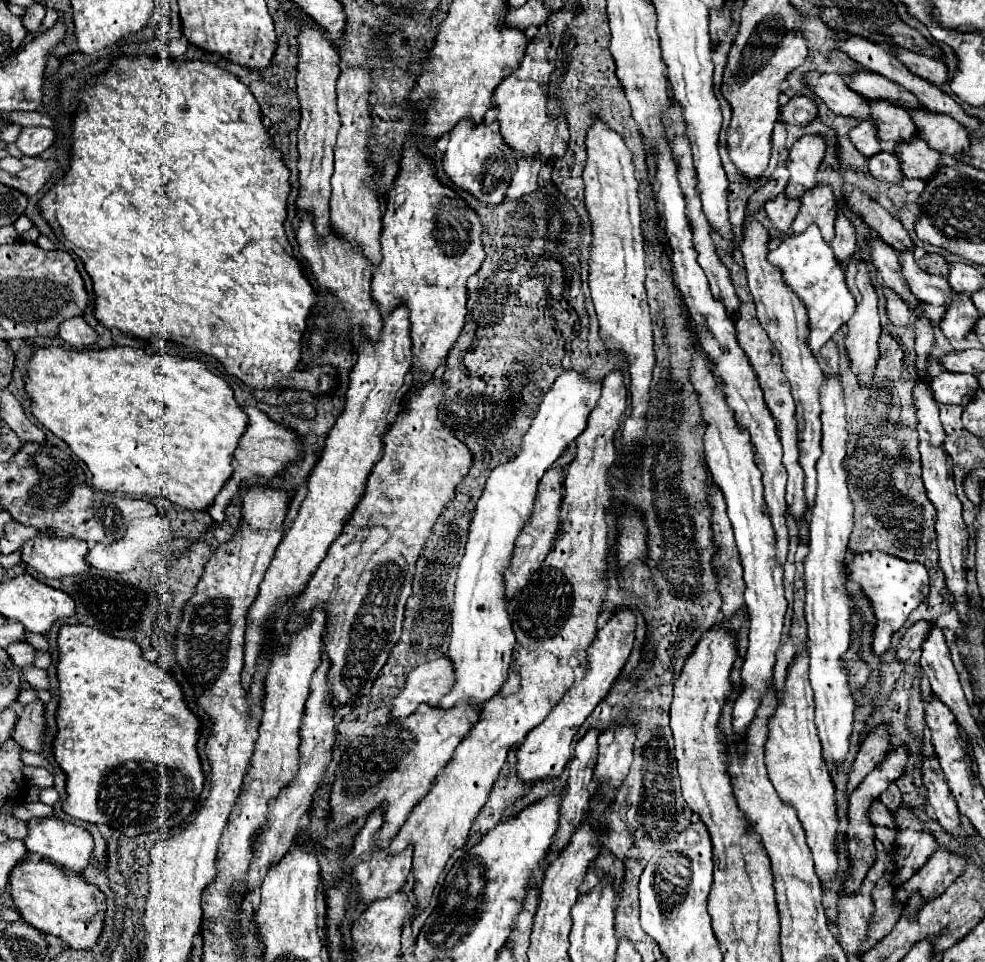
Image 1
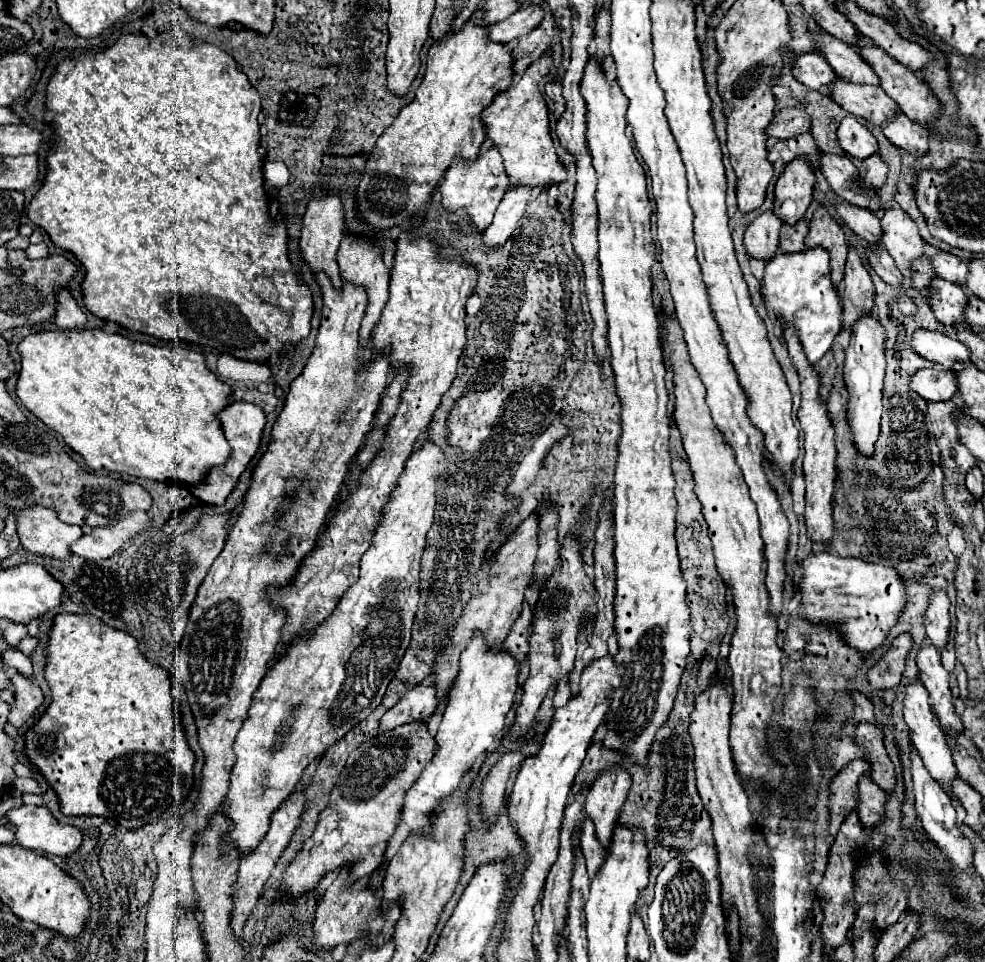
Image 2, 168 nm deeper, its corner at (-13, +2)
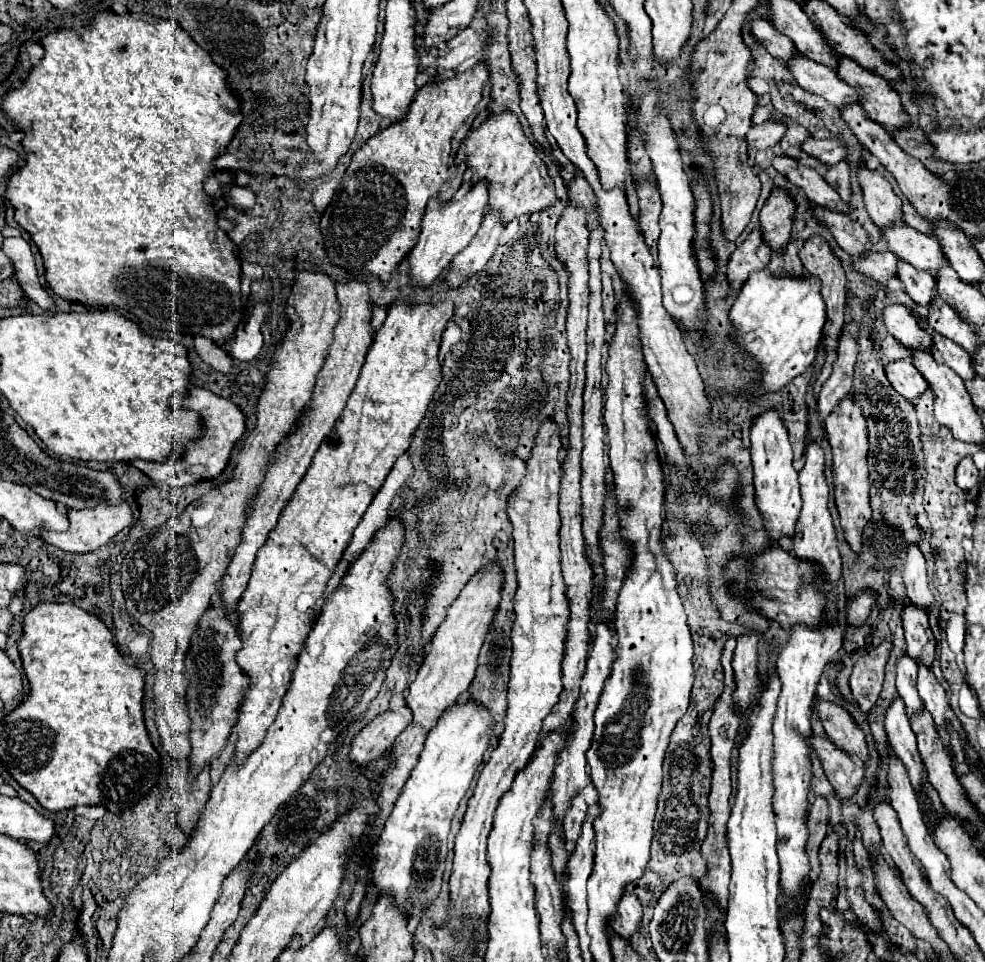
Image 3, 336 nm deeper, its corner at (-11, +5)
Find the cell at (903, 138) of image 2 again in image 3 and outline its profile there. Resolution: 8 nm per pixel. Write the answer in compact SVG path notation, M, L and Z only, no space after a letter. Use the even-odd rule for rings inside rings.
M836 52L834 56L838 56L838 78L858 92L858 102L874 122L884 126L890 134L908 126L908 116L902 112L898 94L882 76L872 74L846 56L840 56Z

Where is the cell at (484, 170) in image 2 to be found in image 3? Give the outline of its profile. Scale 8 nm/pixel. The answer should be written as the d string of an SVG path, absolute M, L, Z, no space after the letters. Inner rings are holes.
M478 182L476 186L472 186L462 200L458 202L446 202L440 204L436 198L432 198L426 206L422 224L420 224L420 236L416 246L410 250L408 254L408 262L410 262L410 284L416 288L430 288L438 276L450 266L452 258L464 250L468 246L468 242L474 238L482 216L486 212L486 202L488 202L488 186Z

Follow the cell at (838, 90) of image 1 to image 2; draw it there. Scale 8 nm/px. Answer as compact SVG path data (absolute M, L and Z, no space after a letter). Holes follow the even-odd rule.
M818 53L798 57L794 61L792 73L796 79L800 79L802 85L816 91L826 91L832 85L832 81L836 81L836 71Z

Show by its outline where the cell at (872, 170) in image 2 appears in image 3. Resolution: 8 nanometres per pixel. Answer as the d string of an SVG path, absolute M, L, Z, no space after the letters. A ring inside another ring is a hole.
M838 162L834 166L830 166L824 172L824 180L838 192L838 196L842 198L842 202L850 200L850 172L848 172L848 164L846 162Z

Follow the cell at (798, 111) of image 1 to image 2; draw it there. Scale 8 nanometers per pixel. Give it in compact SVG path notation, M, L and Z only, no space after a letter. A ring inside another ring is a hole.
M800 107L782 109L772 119L772 125L768 127L768 137L790 139L800 133L806 133L810 129L810 123L812 123L812 119L804 109L800 109Z

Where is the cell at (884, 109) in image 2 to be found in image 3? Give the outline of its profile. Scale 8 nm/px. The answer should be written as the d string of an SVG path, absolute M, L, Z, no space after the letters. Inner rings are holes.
M796 56L786 66L802 90L818 94L834 106L858 104L858 96L854 94L854 88L838 80L836 72L830 66L808 60L806 56Z

